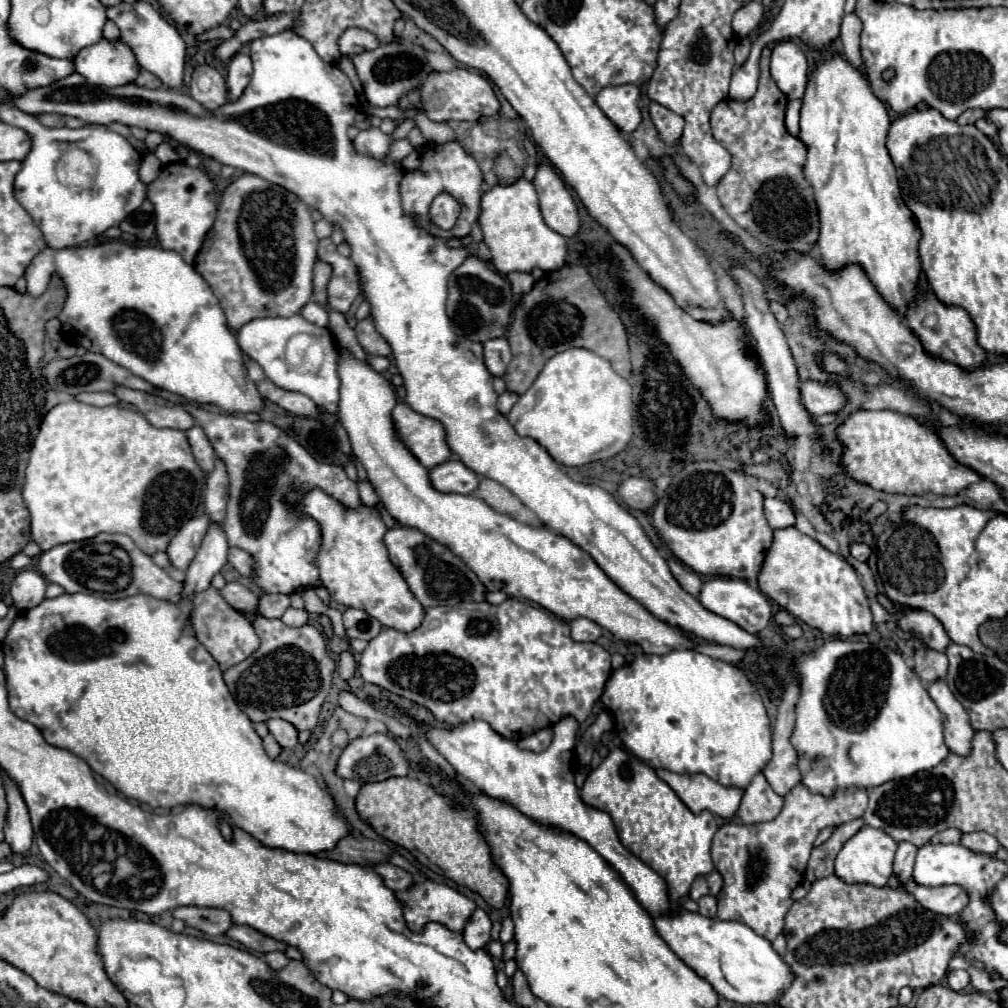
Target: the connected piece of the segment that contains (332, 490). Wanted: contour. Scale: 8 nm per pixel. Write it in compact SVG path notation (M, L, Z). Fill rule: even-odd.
M186 408L186 410L198 420L198 424L202 424L210 444L216 450L216 456L220 460L224 460L224 464L228 468L230 498L228 498L226 520L224 520L222 528L226 528L226 538L228 538L230 546L242 548L254 558L252 582L268 594L270 592L292 594L298 588L322 586L320 576L318 576L318 564L316 564L316 558L318 558L320 546L322 546L320 524L314 518L310 518L308 514L304 514L304 508L300 502L294 502L294 504L286 502L286 496L290 492L306 494L314 488L320 488L322 492L326 492L328 496L338 500L342 506L346 506L350 510L358 510L362 506L362 502L358 498L356 482L346 476L342 466L324 464L324 462L314 460L294 438L280 432L280 428L270 422L264 422L264 420L250 422L240 416L218 416L218 412L202 412L198 408Z

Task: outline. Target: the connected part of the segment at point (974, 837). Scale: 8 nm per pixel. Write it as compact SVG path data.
M970 832L970 834L962 834L960 844L974 850L974 852L986 852L986 854L996 854L1000 844L994 836L986 834L986 832Z

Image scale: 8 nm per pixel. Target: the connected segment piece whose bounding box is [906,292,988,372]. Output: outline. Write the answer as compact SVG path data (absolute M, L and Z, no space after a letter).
M920 292L918 300L914 304L910 304L910 308L906 312L906 326L918 336L918 340L928 356L956 364L966 372L974 372L988 364L986 352L978 344L976 326L970 320L968 312L958 306L944 306L932 292L930 294Z

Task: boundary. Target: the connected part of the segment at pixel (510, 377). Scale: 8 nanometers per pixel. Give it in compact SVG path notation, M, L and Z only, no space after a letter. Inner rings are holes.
M564 266L556 272L548 272L526 296L522 296L514 308L508 342L514 358L504 374L504 382L508 390L516 394L528 390L548 358L574 346L606 358L622 378L630 376L630 352L624 324L582 266Z

